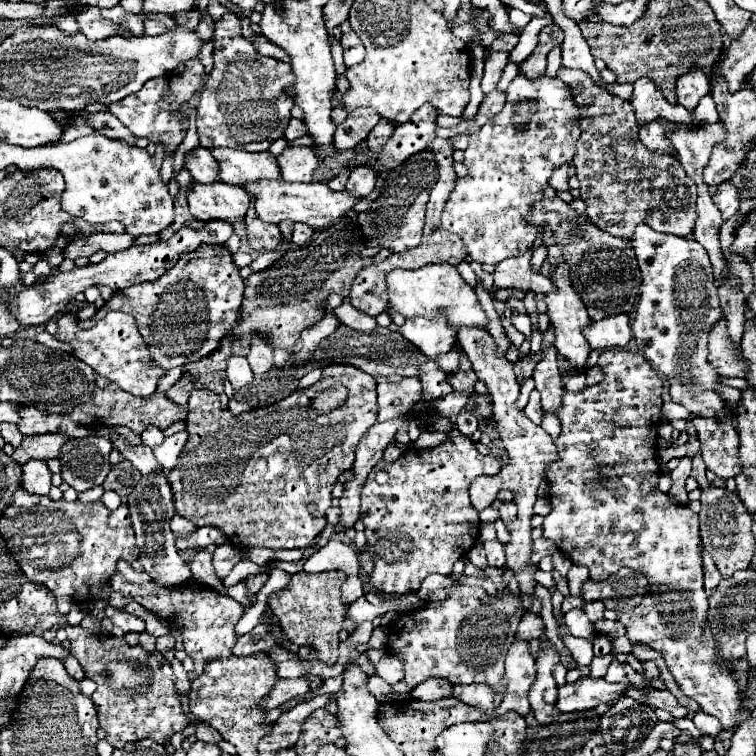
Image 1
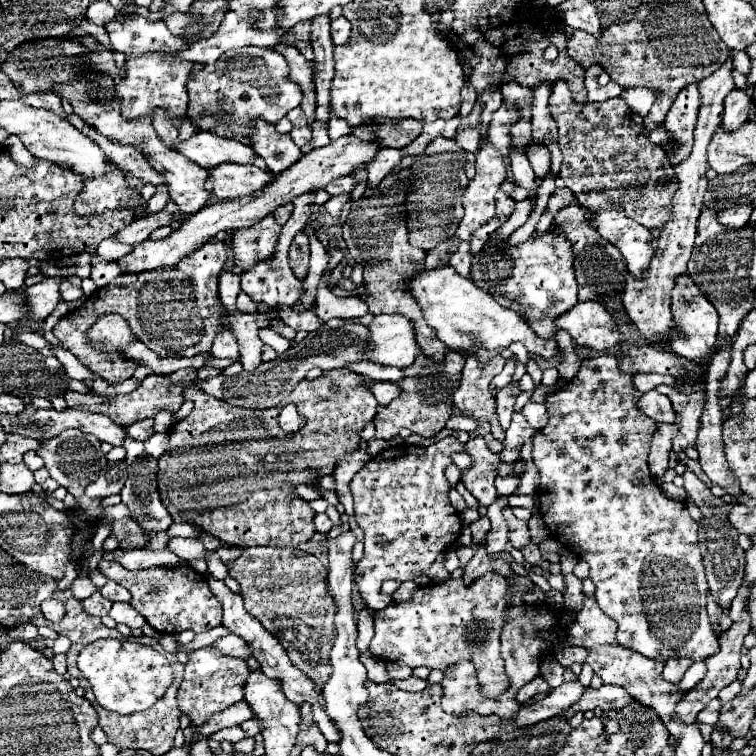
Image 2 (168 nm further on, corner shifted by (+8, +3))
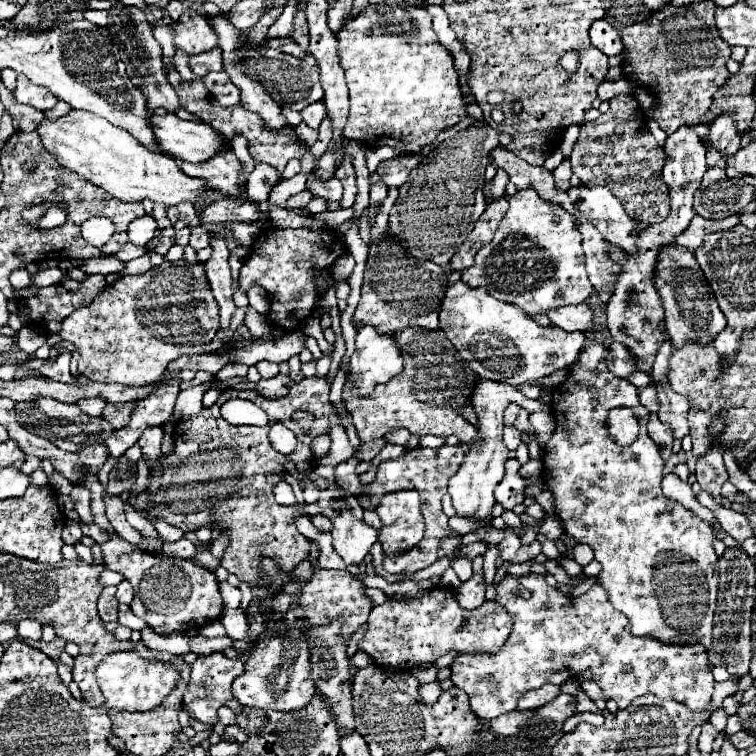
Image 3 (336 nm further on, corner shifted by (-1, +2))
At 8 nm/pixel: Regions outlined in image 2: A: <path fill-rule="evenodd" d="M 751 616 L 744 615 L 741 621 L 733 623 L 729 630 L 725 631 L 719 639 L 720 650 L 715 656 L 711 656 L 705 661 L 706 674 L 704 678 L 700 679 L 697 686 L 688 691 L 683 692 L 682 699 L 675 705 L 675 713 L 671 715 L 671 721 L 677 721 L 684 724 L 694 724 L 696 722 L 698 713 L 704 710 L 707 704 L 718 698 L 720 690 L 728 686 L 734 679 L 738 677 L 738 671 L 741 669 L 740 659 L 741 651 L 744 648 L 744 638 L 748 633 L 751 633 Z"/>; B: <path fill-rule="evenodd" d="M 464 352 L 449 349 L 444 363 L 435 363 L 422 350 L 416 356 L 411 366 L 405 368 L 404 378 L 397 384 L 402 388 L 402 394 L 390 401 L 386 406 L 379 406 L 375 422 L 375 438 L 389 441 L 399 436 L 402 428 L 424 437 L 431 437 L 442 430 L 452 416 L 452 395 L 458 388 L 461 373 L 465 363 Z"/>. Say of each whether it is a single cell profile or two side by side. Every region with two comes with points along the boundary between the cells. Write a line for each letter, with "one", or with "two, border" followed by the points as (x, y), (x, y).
A: one
B: one

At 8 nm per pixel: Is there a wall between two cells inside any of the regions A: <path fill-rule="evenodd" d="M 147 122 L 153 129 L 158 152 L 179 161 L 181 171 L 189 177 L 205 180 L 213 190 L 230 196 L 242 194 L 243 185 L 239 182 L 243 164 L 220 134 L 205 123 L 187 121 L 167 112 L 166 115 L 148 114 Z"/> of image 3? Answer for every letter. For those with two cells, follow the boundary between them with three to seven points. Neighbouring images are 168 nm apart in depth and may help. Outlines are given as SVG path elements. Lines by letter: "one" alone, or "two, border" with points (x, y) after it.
A: two, border (230, 149), (221, 151), (210, 159), (200, 162), (179, 162)

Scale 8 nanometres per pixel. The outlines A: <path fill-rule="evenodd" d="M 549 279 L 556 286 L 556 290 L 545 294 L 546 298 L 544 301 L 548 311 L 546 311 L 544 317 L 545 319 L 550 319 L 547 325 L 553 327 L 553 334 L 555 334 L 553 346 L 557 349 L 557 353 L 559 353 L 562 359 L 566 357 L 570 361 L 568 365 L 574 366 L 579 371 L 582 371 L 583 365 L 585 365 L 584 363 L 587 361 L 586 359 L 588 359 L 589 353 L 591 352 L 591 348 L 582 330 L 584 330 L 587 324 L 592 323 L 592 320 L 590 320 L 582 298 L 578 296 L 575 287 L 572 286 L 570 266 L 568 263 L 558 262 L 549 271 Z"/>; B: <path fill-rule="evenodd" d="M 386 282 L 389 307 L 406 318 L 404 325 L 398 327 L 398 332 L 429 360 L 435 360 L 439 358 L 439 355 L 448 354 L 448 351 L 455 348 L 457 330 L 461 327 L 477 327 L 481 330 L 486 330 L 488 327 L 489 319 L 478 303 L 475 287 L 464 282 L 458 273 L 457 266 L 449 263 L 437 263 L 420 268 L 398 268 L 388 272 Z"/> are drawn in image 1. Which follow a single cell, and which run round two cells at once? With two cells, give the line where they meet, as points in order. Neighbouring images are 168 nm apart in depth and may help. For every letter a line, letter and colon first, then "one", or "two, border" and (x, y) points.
A: one
B: two, border (406, 318), (415, 315), (434, 318), (441, 313), (445, 317), (446, 323), (456, 330)

